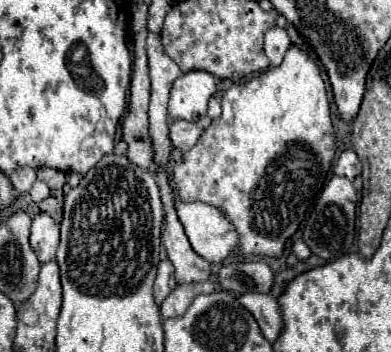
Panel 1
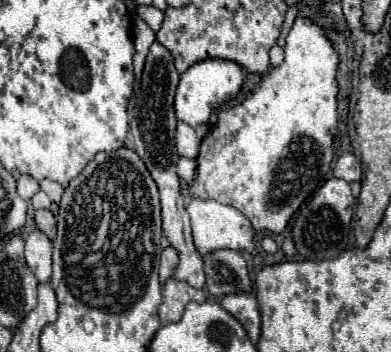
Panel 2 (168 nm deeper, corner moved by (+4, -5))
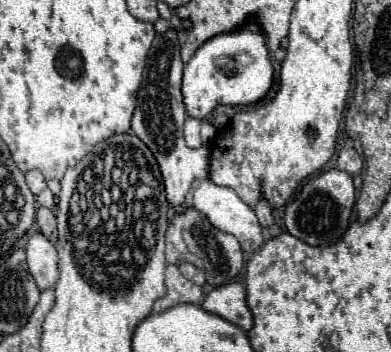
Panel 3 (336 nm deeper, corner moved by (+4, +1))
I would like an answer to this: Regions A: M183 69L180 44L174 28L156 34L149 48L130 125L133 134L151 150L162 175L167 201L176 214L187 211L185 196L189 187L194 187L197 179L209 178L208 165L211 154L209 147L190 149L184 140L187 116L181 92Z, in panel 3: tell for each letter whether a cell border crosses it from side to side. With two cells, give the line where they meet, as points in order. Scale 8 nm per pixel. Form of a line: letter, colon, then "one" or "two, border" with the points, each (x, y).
A: one

